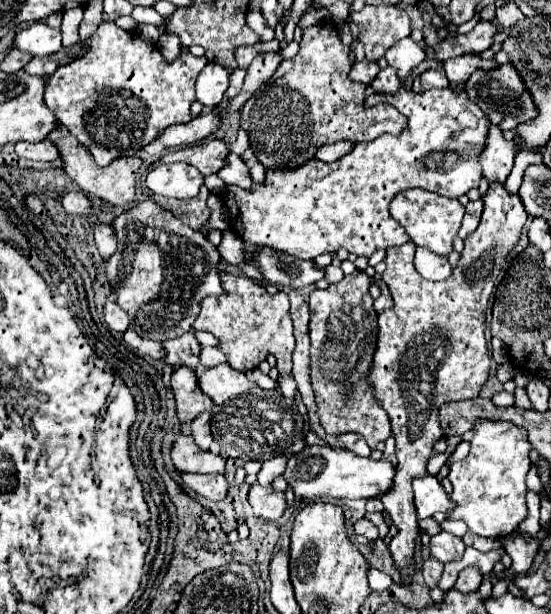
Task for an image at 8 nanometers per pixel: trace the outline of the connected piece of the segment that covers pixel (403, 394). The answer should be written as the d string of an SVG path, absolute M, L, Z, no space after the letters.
M491 184L483 202L485 202L485 210L483 210L481 222L479 222L477 230L465 240L465 248L459 256L459 262L447 280L423 282L421 274L413 266L416 246L411 242L389 248L387 256L385 256L387 270L383 272L383 282L389 286L389 292L393 298L393 308L379 312L377 350L375 350L373 364L369 368L371 374L367 376L367 380L371 384L373 398L389 414L391 432L393 432L395 444L397 444L395 484L387 494L381 496L381 502L385 504L385 510L389 512L393 524L399 528L397 536L393 536L393 540L389 542L389 550L391 550L397 570L405 578L413 574L411 560L413 560L415 538L419 534L411 482L417 476L425 476L427 462L435 454L433 444L443 436L441 426L437 424L437 412L439 412L441 404L453 402L453 400L475 398L489 376L491 358L489 358L489 350L487 350L487 342L485 342L485 312L487 312L489 298L495 288L495 280L501 274L501 264L505 262L509 250L517 244L521 230L527 222L527 214L525 214L525 208L523 208L519 196L507 194L501 184Z

